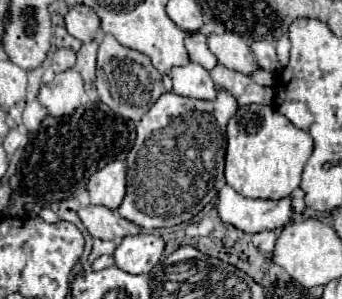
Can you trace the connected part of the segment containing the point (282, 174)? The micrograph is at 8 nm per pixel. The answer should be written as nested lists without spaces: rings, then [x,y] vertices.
[[[271,105],[239,107],[227,125],[225,179],[237,193],[251,199],[283,199],[301,183],[301,173],[313,153],[313,139],[297,129]]]

